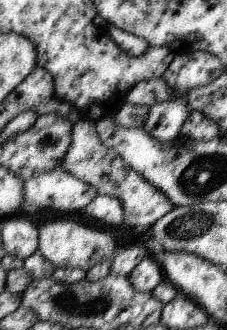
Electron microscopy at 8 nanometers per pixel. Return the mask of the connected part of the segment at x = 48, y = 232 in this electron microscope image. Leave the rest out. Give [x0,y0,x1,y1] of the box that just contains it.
[37,218,115,272]

